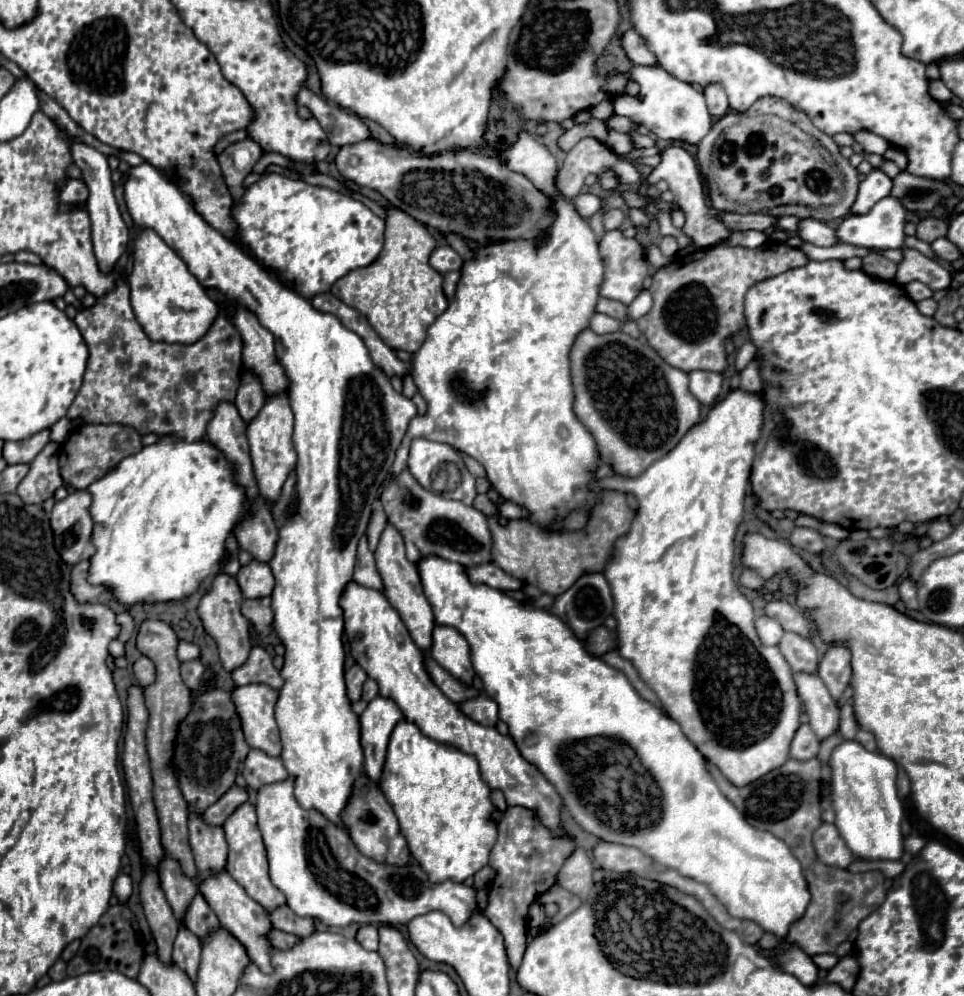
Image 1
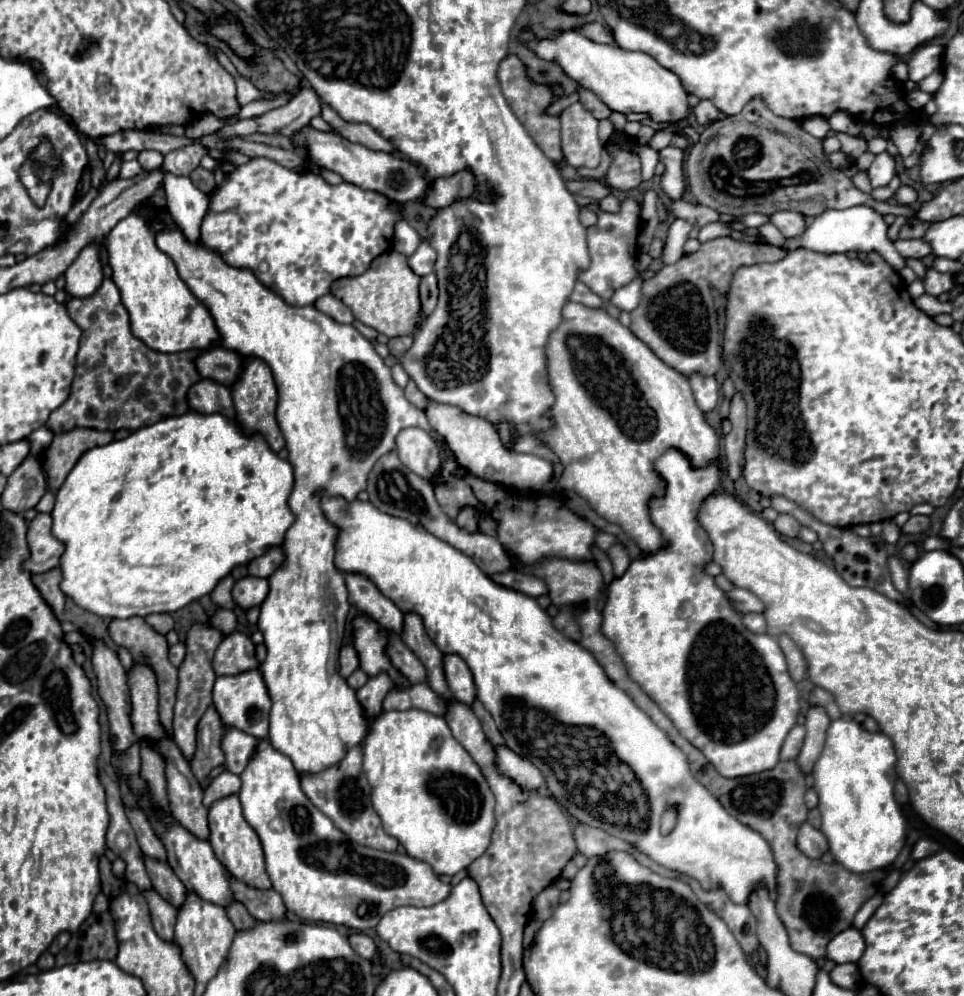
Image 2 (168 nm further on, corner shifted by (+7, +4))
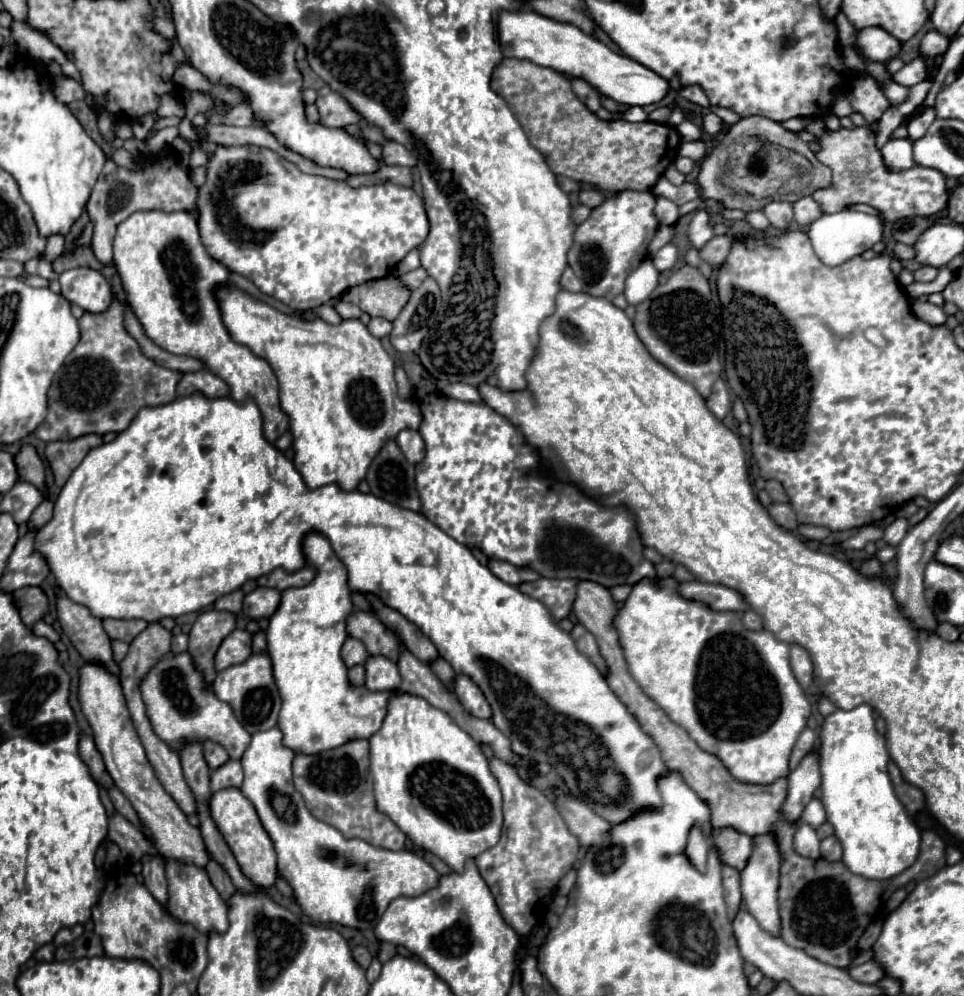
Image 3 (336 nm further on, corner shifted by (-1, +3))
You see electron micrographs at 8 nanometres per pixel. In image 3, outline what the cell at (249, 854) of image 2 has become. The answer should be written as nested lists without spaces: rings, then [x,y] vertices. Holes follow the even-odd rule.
[[[224,789],[224,791],[218,791],[212,795],[212,801],[210,801],[210,815],[212,815],[212,821],[216,823],[218,831],[222,833],[224,841],[228,843],[228,847],[232,849],[242,873],[256,885],[264,887],[264,889],[270,889],[274,883],[276,883],[276,851],[274,851],[274,845],[268,837],[268,833],[264,831],[258,815],[256,815],[256,809],[254,805],[242,795],[240,789]]]

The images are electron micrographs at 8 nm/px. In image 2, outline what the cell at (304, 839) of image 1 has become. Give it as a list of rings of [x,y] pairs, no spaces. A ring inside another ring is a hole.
[[[266,738],[256,744],[248,766],[240,774],[240,780],[242,788],[238,792],[238,798],[242,804],[242,812],[246,822],[260,836],[272,888],[282,896],[286,908],[304,922],[328,922],[342,924],[354,930],[368,930],[374,928],[376,922],[396,906],[432,906],[448,896],[450,884],[434,876],[430,864],[420,862],[408,854],[382,852],[356,844],[344,832],[340,832],[326,814],[316,810],[316,806],[312,806],[312,802],[304,798],[298,772],[294,770],[290,758],[274,750]]]

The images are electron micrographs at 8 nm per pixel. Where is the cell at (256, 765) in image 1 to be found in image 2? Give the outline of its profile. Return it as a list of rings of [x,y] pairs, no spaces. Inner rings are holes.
[[[224,726],[224,736],[222,736],[222,750],[226,756],[226,768],[234,774],[240,774],[256,746],[256,738],[252,738],[250,734],[236,730],[230,726]]]

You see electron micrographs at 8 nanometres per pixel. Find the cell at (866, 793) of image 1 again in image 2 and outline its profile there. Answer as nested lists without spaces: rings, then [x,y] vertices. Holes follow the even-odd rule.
[[[850,716],[832,720],[826,732],[826,744],[822,756],[818,758],[812,776],[814,790],[820,798],[818,810],[822,814],[822,834],[828,838],[830,854],[834,860],[850,872],[872,872],[890,866],[906,844],[906,820],[894,800],[894,780],[896,780],[896,754],[892,740],[882,732],[868,732]]]

